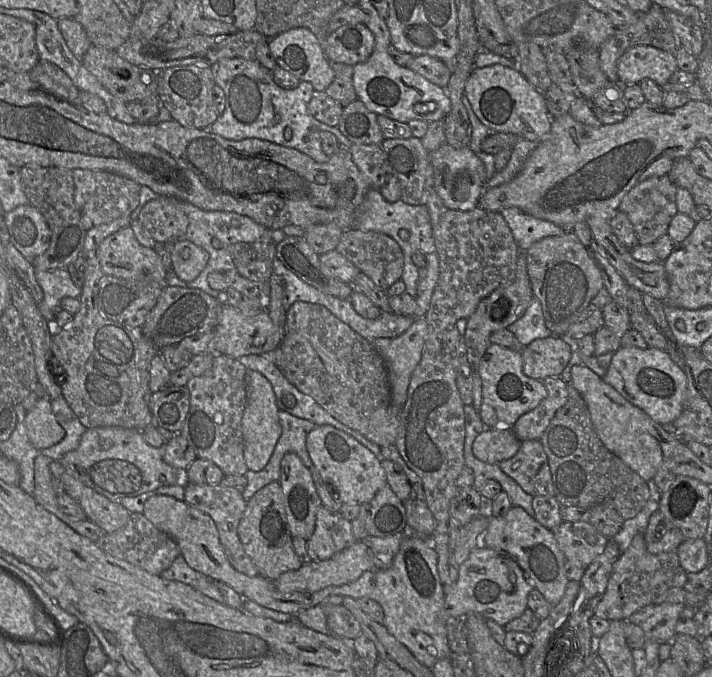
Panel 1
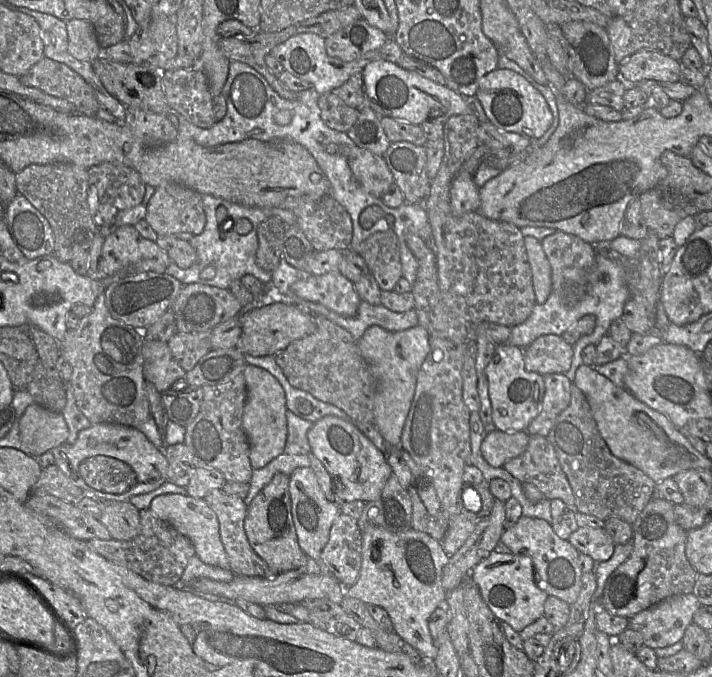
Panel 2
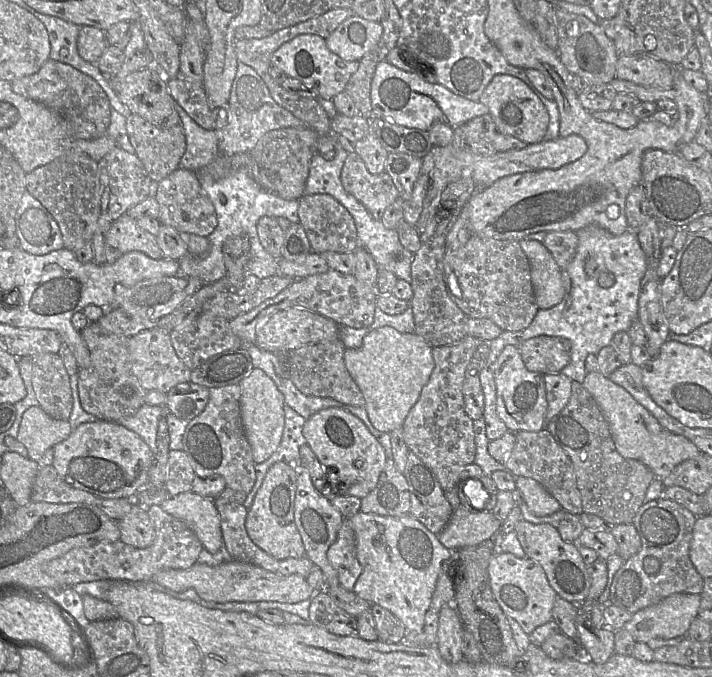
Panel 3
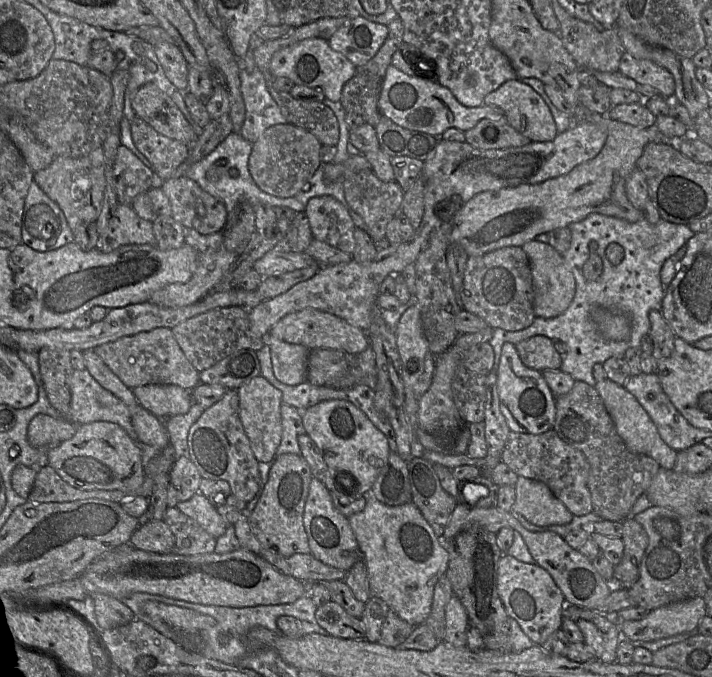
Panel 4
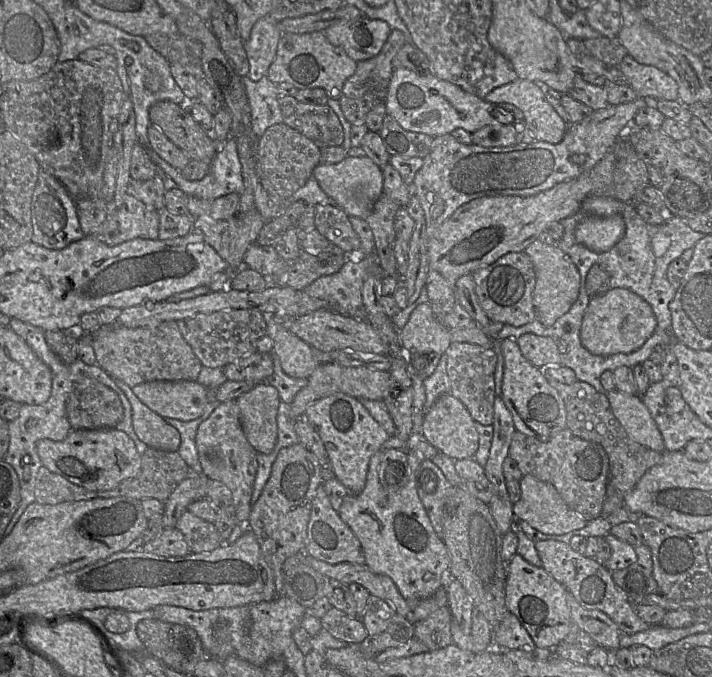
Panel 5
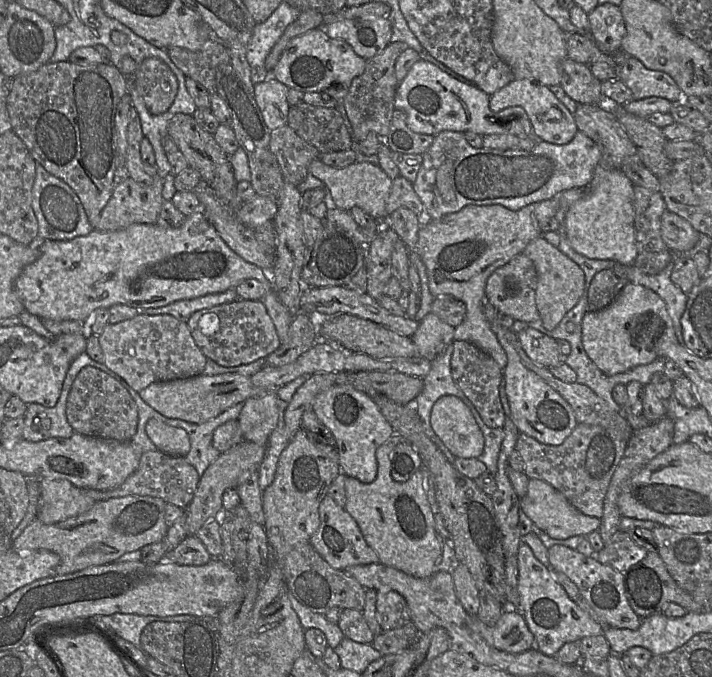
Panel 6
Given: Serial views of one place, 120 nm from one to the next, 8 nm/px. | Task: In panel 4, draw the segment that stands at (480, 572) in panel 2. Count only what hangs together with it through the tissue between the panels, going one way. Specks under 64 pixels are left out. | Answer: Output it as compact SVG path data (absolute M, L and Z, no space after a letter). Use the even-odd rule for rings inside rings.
M502 555L498 563L497 592L509 617L520 625L535 645L542 645L549 635L561 629L568 604L551 575L538 564Z

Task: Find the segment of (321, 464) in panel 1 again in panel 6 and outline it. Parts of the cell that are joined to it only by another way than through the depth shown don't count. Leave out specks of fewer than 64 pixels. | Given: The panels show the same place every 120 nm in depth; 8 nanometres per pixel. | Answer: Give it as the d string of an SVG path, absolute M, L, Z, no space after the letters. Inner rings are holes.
M336 385L315 397L311 415L333 434L341 473L364 484L372 483L378 470L376 450L395 433L373 399L350 385Z

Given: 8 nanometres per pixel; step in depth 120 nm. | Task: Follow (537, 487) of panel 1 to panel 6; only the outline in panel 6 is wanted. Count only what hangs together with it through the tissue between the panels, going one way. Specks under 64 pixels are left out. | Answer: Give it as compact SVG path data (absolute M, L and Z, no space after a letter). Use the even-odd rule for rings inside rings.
M577 424L577 426L573 429L571 434L563 441L563 443L559 445L547 445L540 443L536 439L532 438L531 436L528 436L524 433L519 433L515 445L515 450L518 451L524 461L524 473L531 479L540 479L544 480L550 485L552 485L555 489L557 489L560 493L562 493L566 499L580 512L582 512L585 515L595 517L595 518L601 518L603 516L603 506L604 506L604 499L605 495L607 493L611 478L625 452L625 449L628 445L630 438L626 440L623 438L623 435L617 435L613 430L610 430L608 428L604 428L601 426L593 426L593 425L586 425L586 424Z

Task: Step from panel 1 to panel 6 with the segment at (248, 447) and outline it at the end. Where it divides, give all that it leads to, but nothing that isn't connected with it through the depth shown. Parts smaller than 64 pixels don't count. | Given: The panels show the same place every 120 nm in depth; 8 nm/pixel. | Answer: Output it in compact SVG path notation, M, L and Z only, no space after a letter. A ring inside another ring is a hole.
M275 392L244 401L238 424L245 441L265 444L278 423L278 405Z

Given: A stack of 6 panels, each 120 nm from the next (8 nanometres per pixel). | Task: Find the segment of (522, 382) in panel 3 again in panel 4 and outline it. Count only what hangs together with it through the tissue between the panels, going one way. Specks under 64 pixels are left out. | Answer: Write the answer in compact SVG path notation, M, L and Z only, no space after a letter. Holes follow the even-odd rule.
M513 343L502 346L497 375L500 410L513 432L541 434L551 430L556 414L556 397L551 392L542 372L525 366Z

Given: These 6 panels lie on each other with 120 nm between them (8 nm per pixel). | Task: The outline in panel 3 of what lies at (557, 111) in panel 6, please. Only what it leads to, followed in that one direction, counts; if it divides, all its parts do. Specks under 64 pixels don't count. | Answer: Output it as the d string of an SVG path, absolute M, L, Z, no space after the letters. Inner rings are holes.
M498 74L480 96L479 102L488 107L497 129L506 135L513 136L527 144L544 141L550 117L542 101L520 79L510 74Z

